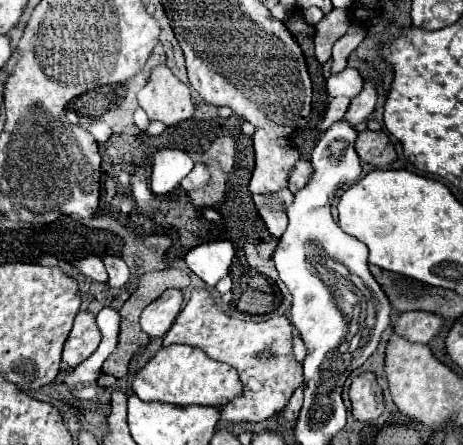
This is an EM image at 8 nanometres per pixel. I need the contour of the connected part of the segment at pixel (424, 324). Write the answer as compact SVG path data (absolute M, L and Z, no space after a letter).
M404 312L394 324L394 330L410 342L430 342L442 328L444 320L430 312Z

